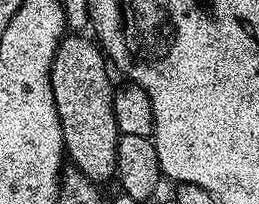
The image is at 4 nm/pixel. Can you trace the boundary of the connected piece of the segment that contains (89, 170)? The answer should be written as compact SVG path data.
M84 33L65 34L54 53L50 81L54 89L54 105L58 109L58 121L62 125L64 150L71 166L86 173L93 183L104 185L107 179L111 180L116 174L121 134L114 117L116 91L108 76L109 60L89 36L88 39Z

